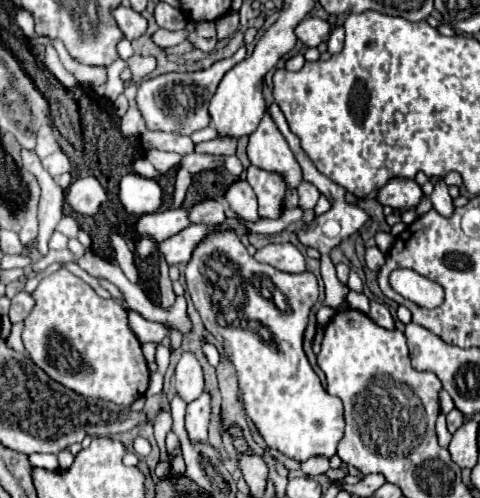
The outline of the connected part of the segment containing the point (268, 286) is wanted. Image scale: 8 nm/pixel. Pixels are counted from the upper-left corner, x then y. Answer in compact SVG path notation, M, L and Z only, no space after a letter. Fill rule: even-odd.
M228 228L224 232L212 232L212 236L208 236L208 240L202 240L200 244L196 244L196 252L192 252L192 260L186 264L184 270L186 276L186 286L188 292L192 296L192 302L198 310L198 314L202 316L202 322L206 326L206 330L216 338L216 340L224 340L222 348L228 352L232 364L238 370L238 380L240 380L240 388L242 388L242 398L246 402L246 414L248 418L256 424L258 432L262 434L264 442L268 448L282 452L284 456L296 460L296 462L304 462L310 456L334 456L336 454L336 444L340 442L340 438L344 436L344 416L342 416L342 402L336 396L330 396L318 376L314 374L312 366L306 360L306 354L302 350L302 336L308 324L308 312L314 306L314 302L318 300L318 282L316 276L312 272L302 272L302 274L288 274L288 272L280 272L268 264L260 264L256 262L248 252L246 246L240 242L240 238L236 236L236 232L228 232ZM212 252L222 252L228 256L228 260L236 262L240 266L240 274L244 276L244 288L248 288L248 312L244 312L244 320L246 326L222 326L216 324L216 314L212 310L212 300L204 288L204 274L202 274L202 266L206 264L206 260L210 258ZM280 292L286 300L286 310L278 310L274 304L272 294Z

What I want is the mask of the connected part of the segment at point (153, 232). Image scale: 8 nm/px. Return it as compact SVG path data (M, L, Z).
M170 208L170 210L164 210L164 212L154 212L154 214L140 216L136 220L136 224L134 224L134 234L138 238L148 236L148 238L152 238L156 242L162 242L162 240L178 234L186 226L190 226L188 210Z

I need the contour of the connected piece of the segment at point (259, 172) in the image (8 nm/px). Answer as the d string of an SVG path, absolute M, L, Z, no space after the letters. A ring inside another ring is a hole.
M248 166L246 180L254 188L260 204L260 218L278 220L284 210L284 196L286 196L286 184L284 176L278 172L268 172L256 166Z

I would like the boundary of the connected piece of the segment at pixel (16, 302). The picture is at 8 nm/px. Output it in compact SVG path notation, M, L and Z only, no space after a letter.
M26 292L16 294L12 298L12 306L10 306L10 322L12 324L22 322L28 316L28 312L32 310L32 306L34 306L34 300L30 294L26 294Z

